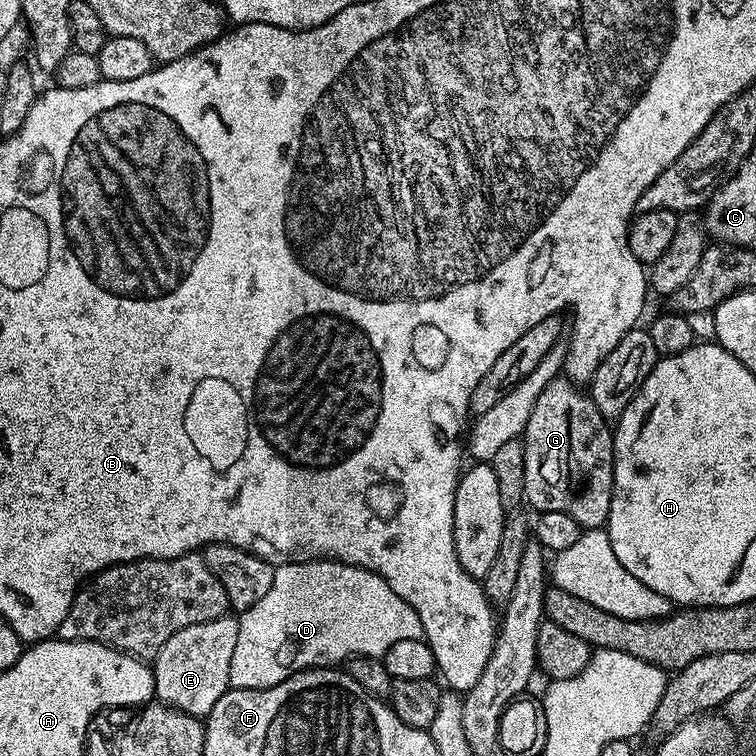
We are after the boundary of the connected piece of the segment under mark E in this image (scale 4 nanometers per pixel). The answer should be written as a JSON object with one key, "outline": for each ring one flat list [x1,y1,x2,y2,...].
{"outline":[[225,614,217,620,186,626,186,630,178,630,178,634,170,637,151,665,156,683,155,699,169,708,207,718,210,710,214,710,214,702,230,687,230,658,234,658,239,625,235,615]]}

